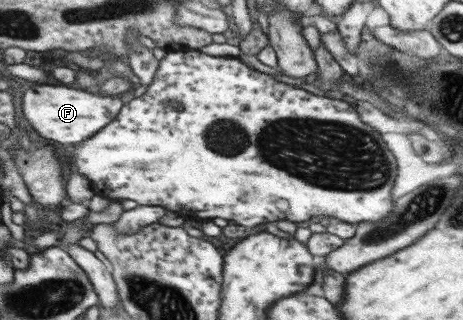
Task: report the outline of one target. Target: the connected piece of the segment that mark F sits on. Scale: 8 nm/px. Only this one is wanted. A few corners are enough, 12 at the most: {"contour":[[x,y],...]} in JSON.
{"contour":[[32,84],[20,107],[30,133],[89,140],[120,109],[71,85]]}

